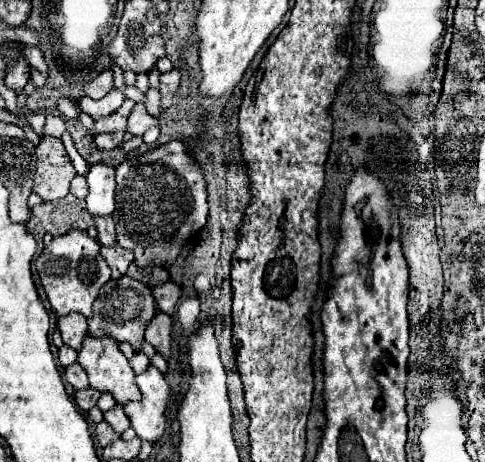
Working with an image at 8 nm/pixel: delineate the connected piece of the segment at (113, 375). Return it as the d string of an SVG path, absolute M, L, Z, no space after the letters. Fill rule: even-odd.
M89 334L81 344L77 362L85 368L85 372L89 376L89 386L99 390L99 392L111 392L119 406L123 406L129 400L139 400L141 398L141 392L135 384L135 372L129 366L129 360L125 358L125 354L119 350L119 344L115 340L111 340L111 336L97 338L97 336Z

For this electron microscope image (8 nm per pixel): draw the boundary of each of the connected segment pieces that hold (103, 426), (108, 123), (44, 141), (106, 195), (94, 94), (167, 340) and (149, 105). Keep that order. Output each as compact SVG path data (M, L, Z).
M101 420L101 422L95 426L95 438L97 438L97 442L99 442L101 446L105 446L105 444L111 444L113 440L117 440L119 434L111 432L111 426L109 426L105 420Z
M125 100L123 106L119 108L119 112L113 112L111 116L107 116L105 120L95 120L93 124L93 134L103 134L103 132L117 132L117 130L125 130L127 124L127 116L131 112L131 108L135 106L133 100Z
M43 136L37 146L37 174L33 192L43 202L55 202L69 194L69 182L77 176L59 138Z
M97 162L87 174L89 194L85 198L87 210L97 216L107 216L115 210L115 166Z
M107 68L103 70L99 76L95 76L91 82L85 84L85 94L93 100L99 100L103 98L109 90L113 88L113 72Z
M155 312L153 320L147 324L145 340L165 358L169 358L171 352L171 316L165 312Z
M149 88L145 92L145 108L151 116L159 116L159 112L161 112L161 108L159 108L159 90Z

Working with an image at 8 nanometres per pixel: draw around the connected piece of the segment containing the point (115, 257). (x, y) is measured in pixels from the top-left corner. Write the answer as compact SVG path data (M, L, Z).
M113 244L113 246L101 246L99 252L101 252L101 256L105 258L107 266L111 268L113 278L125 276L127 266L133 262L133 252L131 252L131 250L125 250L125 248L119 246L119 244Z

